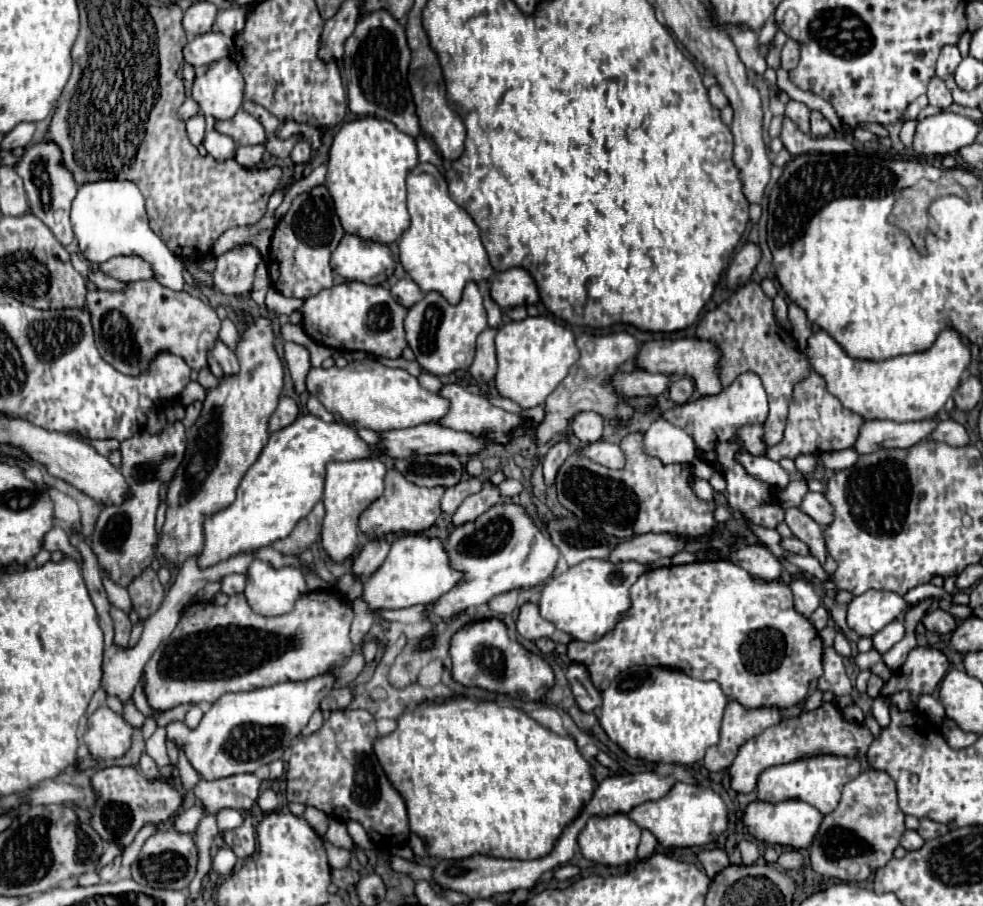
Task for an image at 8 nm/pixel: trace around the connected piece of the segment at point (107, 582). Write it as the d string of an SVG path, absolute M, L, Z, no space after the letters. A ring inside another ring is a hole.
M101 568L101 580L103 580L103 586L105 586L105 592L107 592L109 600L111 600L117 608L129 612L129 610L131 610L131 600L129 600L127 590L125 590L123 586L117 586L117 584L111 580L111 576L109 576L109 572L107 572L105 568Z

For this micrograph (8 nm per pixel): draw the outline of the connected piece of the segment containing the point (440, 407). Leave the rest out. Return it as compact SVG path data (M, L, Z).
M355 360L345 368L311 368L307 390L335 416L335 422L351 428L369 428L375 432L411 428L423 422L439 422L449 412L449 400L437 392L425 390L415 376L401 368L389 368L373 360Z

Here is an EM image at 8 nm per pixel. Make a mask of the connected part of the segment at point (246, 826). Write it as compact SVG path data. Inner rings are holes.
M241 810L243 824L239 828L223 832L225 844L239 856L239 858L249 858L255 852L255 826L249 810Z

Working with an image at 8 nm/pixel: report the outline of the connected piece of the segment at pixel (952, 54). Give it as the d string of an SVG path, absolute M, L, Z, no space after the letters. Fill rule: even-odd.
M951 44L943 46L939 60L937 60L937 72L935 74L945 80L949 74L955 72L955 68L961 64L961 60L963 60L963 56L961 56L957 46L951 46Z

